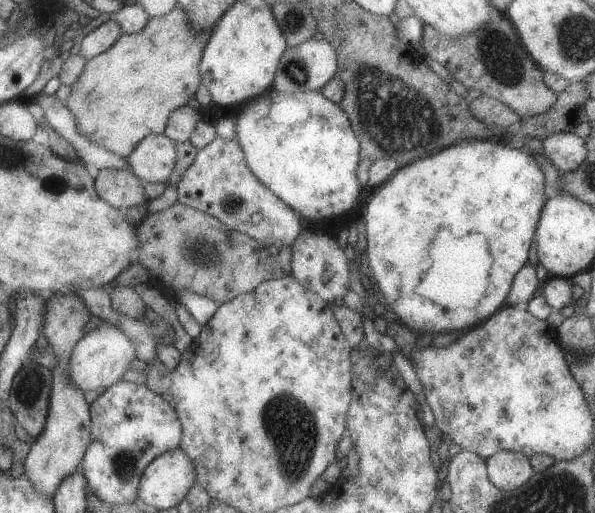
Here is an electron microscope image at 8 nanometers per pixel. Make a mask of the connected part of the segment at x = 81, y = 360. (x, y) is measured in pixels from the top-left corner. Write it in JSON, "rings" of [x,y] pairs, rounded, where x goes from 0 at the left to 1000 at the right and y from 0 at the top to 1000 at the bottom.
{"rings":[[[180,626],[148,647],[145,657],[131,667],[118,706],[118,735],[136,760],[146,764],[163,756],[180,758],[208,741],[210,727],[224,713],[227,694],[230,690],[220,657],[202,635]]]}

